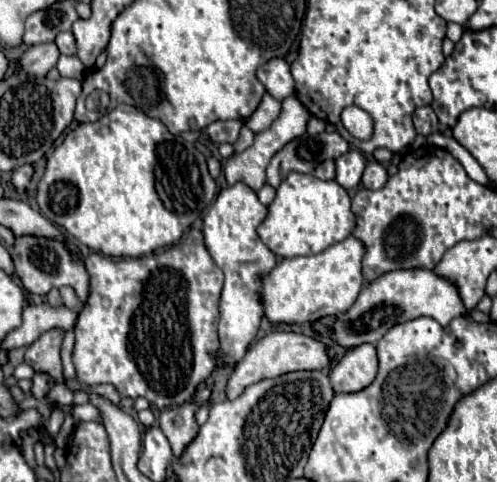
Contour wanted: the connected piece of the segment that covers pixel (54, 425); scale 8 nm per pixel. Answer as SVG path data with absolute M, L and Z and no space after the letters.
M53 409L51 411L51 417L49 417L49 421L47 421L47 433L51 435L51 437L55 437L57 433L59 433L59 429L61 429L61 425L63 425L63 413L59 411L59 409Z

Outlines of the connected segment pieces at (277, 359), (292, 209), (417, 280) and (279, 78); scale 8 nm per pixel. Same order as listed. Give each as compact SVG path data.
M275 331L265 335L261 341L249 347L249 353L245 359L233 369L229 381L227 381L227 399L239 397L249 385L265 379L265 377L279 377L291 371L299 369L311 369L311 371L321 371L329 367L329 355L325 343L307 337L303 333L293 333L293 331Z
M291 173L277 187L277 197L269 205L269 215L259 225L261 241L277 257L299 257L327 249L329 245L347 239L355 229L349 193L337 181L321 181L315 175Z
M401 269L385 273L371 285L363 287L353 307L339 315L335 323L335 335L339 345L357 347L363 343L377 343L397 323L417 317L431 317L445 327L451 319L465 313L467 309L463 307L459 289L451 279L437 275L435 269Z
M281 57L269 59L265 65L261 65L257 71L257 77L265 85L267 93L271 93L279 101L283 101L285 97L295 93L295 85L293 85L293 77L289 73L289 65Z

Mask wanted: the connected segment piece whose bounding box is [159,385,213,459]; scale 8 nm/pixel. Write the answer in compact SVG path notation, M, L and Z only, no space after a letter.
M203 385L195 391L193 403L183 403L181 407L165 409L161 413L159 427L171 443L173 459L179 459L179 455L183 455L183 447L187 447L187 443L191 443L191 439L195 439L195 431L199 431L199 425L195 421L195 411L209 401L211 393L213 393L213 387Z

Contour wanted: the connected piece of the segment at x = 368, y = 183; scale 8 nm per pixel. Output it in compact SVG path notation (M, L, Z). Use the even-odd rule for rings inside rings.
M371 161L363 173L361 183L365 189L379 189L379 187L383 187L383 183L387 183L387 179L389 179L389 175L387 175L385 167L377 161Z

